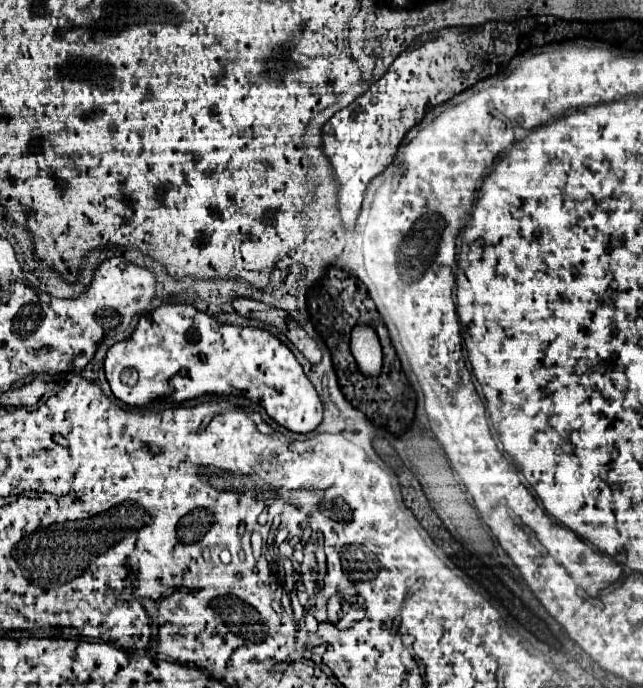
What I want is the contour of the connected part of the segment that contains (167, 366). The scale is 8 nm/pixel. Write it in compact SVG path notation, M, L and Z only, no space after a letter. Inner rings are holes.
M161 305L143 315L135 333L125 341L115 343L107 351L105 375L113 395L125 405L133 407L145 407L155 399L183 403L201 395L243 395L245 399L259 403L273 421L295 433L309 433L323 419L323 405L315 387L303 373L303 367L297 363L295 355L277 337L263 329L221 325L191 305ZM125 367L135 367L139 371L139 381L135 387L125 387L121 383L119 373Z

